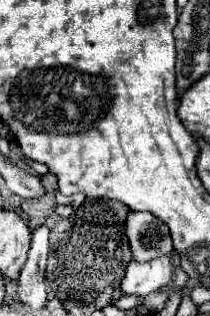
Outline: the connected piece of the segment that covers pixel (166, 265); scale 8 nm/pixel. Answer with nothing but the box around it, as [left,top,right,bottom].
[120,257,174,299]

